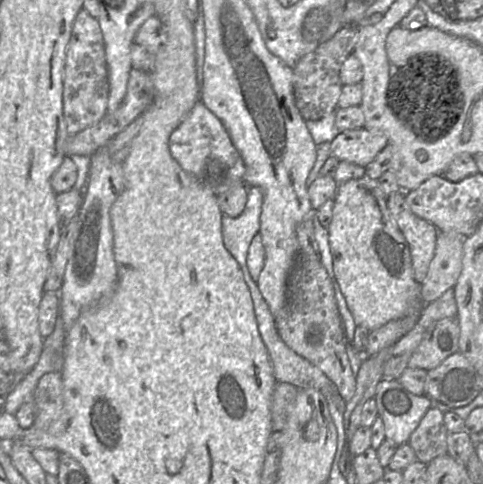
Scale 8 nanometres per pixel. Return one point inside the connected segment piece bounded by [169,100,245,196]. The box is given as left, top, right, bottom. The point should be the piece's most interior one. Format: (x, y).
(201, 145)

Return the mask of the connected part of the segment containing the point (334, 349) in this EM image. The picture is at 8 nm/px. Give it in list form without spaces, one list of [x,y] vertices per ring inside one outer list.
[[[299,253],[287,278],[287,302],[274,318],[282,341],[296,354],[318,367],[337,387],[348,402],[355,394],[354,376],[347,354],[347,340],[338,310],[334,286],[319,255]]]

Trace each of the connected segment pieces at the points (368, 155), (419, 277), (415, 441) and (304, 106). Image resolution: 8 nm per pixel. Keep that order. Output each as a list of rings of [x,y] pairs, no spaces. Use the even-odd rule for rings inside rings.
[[[367,128],[347,130],[331,141],[330,156],[366,167],[387,144],[387,137],[382,132]]]
[[[404,191],[390,194],[387,197],[387,206],[393,220],[408,243],[413,276],[421,286],[434,257],[439,231],[430,222],[412,213],[406,204]]]
[[[431,406],[407,442],[417,460],[428,465],[432,460],[447,454],[447,431],[444,412]]]
[[[342,26],[330,39],[319,43],[312,52],[301,57],[293,66],[292,86],[295,104],[305,121],[316,121],[338,109],[338,99],[343,84],[340,69],[354,52],[359,37],[359,26]]]

